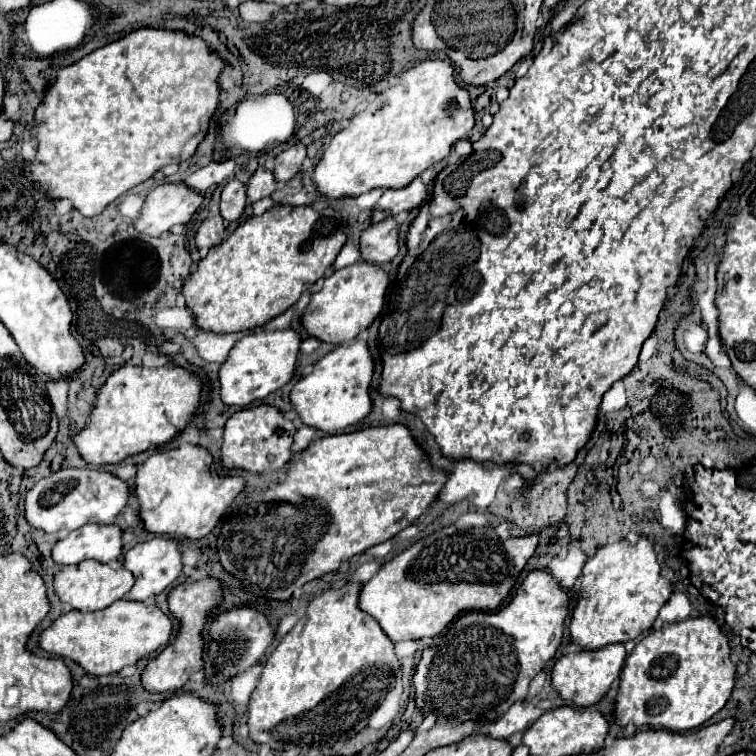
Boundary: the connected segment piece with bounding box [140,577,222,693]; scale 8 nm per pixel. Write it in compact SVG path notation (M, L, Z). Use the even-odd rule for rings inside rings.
M204 577L194 583L182 583L168 593L168 609L180 621L180 629L176 639L152 661L148 661L146 669L140 675L142 687L148 693L164 693L180 689L188 677L202 669L202 627L208 621L208 613L220 603L222 599L222 585L218 579Z

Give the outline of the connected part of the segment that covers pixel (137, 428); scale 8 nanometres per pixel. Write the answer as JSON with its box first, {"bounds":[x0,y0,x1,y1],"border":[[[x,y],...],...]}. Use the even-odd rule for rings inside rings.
{"bounds":[74,365,202,465],"border":[[[164,365],[164,367],[120,367],[116,369],[96,391],[96,403],[90,413],[90,421],[84,425],[84,429],[74,437],[74,443],[78,447],[80,457],[90,465],[108,465],[108,463],[122,463],[130,455],[138,455],[150,447],[158,447],[168,443],[178,435],[178,429],[182,429],[192,415],[198,409],[200,401],[200,389],[202,383],[196,375],[190,371],[178,367],[178,365]]]}

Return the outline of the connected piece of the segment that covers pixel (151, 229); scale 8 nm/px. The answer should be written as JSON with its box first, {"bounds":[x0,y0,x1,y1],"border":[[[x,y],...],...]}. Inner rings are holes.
{"bounds":[132,183,204,237],"border":[[[182,183],[158,185],[156,189],[148,191],[144,207],[132,225],[144,235],[158,237],[172,225],[188,223],[202,201],[204,197],[200,193],[188,189]]]}

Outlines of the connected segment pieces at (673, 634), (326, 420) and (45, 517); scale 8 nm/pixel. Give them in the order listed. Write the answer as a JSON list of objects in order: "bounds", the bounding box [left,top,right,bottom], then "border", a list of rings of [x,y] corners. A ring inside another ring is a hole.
[{"bounds":[614,615,736,731],"border":[[[710,615],[686,619],[680,623],[664,623],[650,631],[650,635],[646,635],[626,657],[614,701],[614,721],[620,727],[626,727],[632,721],[636,727],[664,727],[670,731],[700,727],[726,705],[734,687],[734,673],[736,667],[730,661],[728,639]]]},{"bounds":[290,341,374,433],"border":[[[354,341],[348,347],[336,347],[334,351],[330,351],[314,363],[310,375],[302,377],[292,387],[290,403],[304,425],[324,433],[344,431],[348,425],[354,425],[360,419],[364,419],[372,409],[372,401],[368,395],[372,373],[374,363],[364,341]]]},{"bounds":[24,469,130,533],"border":[[[60,469],[46,479],[40,479],[24,499],[26,521],[46,533],[74,531],[86,523],[114,523],[120,509],[130,497],[128,485],[100,469]]]}]

